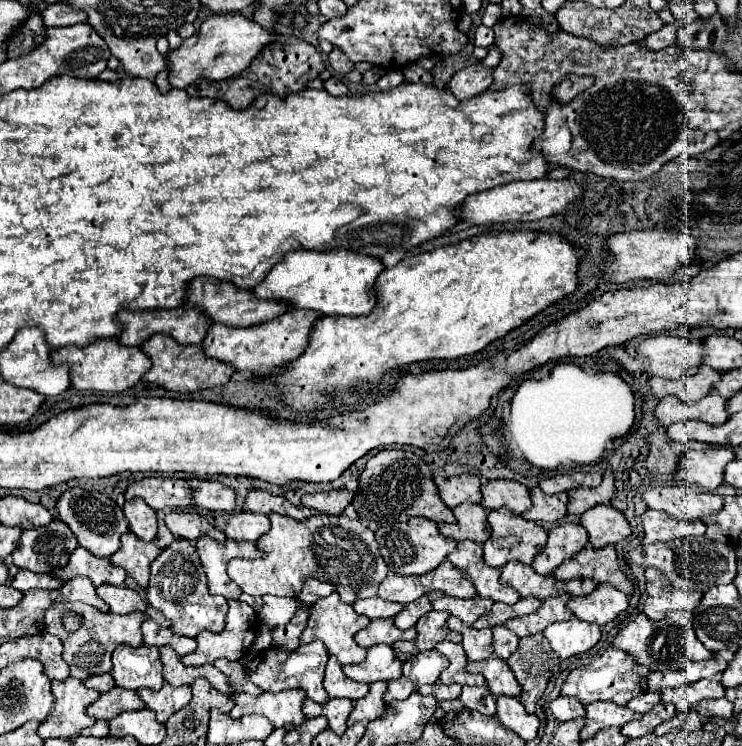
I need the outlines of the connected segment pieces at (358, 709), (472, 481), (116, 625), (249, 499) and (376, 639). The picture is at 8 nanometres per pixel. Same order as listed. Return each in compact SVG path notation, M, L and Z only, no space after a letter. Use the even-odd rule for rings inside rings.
M383 681L373 683L371 689L369 689L369 693L363 699L355 701L355 709L351 711L347 725L359 723L359 721L361 723L369 723L369 721L379 719L385 713L385 709L387 709L387 705L383 701L385 691L387 691L387 683L383 683Z
M475 475L451 477L445 485L439 487L439 495L449 509L455 509L465 501L481 503L481 479Z
M55 603L45 611L45 631L53 633L63 643L63 659L71 667L71 677L87 679L91 675L101 675L111 669L111 653L117 645L133 645L139 647L143 643L141 635L141 623L145 621L145 615L141 611L133 611L127 615L113 615L113 613L101 613L99 609L85 605L85 603ZM63 611L77 611L85 617L85 623L81 625L81 631L69 633L61 625L61 613Z
M253 489L245 497L245 509L253 511L253 513L273 513L275 511L275 513L293 517L297 521L305 519L305 513L301 511L301 507L295 507L283 495L271 495L271 493L265 493L261 489Z
M375 619L369 623L369 627L365 627L363 631L359 631L355 635L355 641L361 645L361 647L373 647L377 643L387 643L387 645L393 645L395 641L399 639L407 639L407 641L413 641L417 637L417 631L415 629L407 629L407 631L399 631L395 625L393 625L393 619Z

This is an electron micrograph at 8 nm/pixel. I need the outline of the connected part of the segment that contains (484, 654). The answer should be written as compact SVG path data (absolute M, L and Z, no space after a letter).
M457 617L447 619L447 627L463 635L463 649L467 653L469 661L483 661L493 655L493 645L491 645L491 629L473 629L465 627Z

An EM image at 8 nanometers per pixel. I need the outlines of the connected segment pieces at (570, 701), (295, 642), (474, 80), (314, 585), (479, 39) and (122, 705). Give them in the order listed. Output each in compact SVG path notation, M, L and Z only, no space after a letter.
M557 697L555 701L551 701L551 711L557 717L557 721L571 721L575 717L585 717L585 709L581 705L581 701L577 697Z
M305 607L299 609L285 627L279 627L273 631L273 643L287 651L295 651L299 647L299 635L307 627L307 619L309 619L309 611Z
M479 63L479 65L473 65L469 69L457 71L451 77L451 81L447 83L447 89L455 95L455 99L467 101L467 99L473 99L475 95L483 93L491 85L491 81L493 81L491 69L487 69Z
M307 579L303 581L303 589L301 589L301 595L299 599L307 605L315 603L319 597L327 597L335 591L335 585L331 583L323 583L323 581L317 581L317 579Z
M479 25L479 27L475 29L473 43L475 43L477 47L491 47L491 45L493 45L493 29L491 29L491 27L485 27L485 25Z
M113 687L111 691L101 693L99 699L87 707L87 713L95 719L111 721L113 717L121 715L123 711L139 711L143 707L145 707L145 703L139 699L139 695L135 691L129 691L123 687Z

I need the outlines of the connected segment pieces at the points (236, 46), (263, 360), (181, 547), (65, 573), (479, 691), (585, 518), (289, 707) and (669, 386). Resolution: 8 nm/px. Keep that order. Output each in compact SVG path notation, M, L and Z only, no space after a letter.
M211 15L203 21L201 29L195 35L183 39L183 43L175 51L165 55L169 71L167 79L171 87L177 89L185 89L201 77L211 81L229 79L247 69L251 59L267 45L267 41L271 43L273 39L275 35L271 31L265 31L261 25L241 15Z
M289 309L283 315L267 321L267 323L259 323L259 325L243 327L243 329L213 323L207 329L207 335L205 335L205 341L201 343L201 347L207 353L207 357L215 357L215 359L231 365L235 371L249 371L249 373L267 373L273 369L277 371L279 367L293 361L295 357L299 357L305 351L305 347L309 343L309 329L313 327L317 317L319 317L319 313L311 313L311 311L303 311L303 309Z
M175 539L151 565L151 579L147 585L147 603L161 611L177 635L197 637L201 631L219 633L225 629L227 599L209 595L207 577L199 561L197 549L187 539Z
M77 547L75 553L71 553L69 563L63 568L51 571L51 575L61 581L69 581L73 577L87 577L87 579L91 579L91 583L95 587L99 587L103 583L123 585L123 581L127 579L125 569L111 565L109 559L95 557L91 551L87 551L83 547Z
M463 685L463 691L461 691L459 699L467 709L475 709L483 715L495 715L495 697L487 689L487 685L481 685L481 687Z
M611 505L591 507L581 515L581 525L587 529L589 543L595 549L619 543L621 539L627 539L631 535L627 519Z
M303 689L277 691L277 693L261 693L259 697L251 697L247 693L239 693L235 699L235 707L231 709L231 717L239 719L243 715L265 715L273 727L283 725L299 725L305 715L301 711L301 703L305 699Z
M701 365L695 371L695 375L687 373L687 377L681 377L681 379L649 377L647 387L651 389L655 399L661 399L665 395L675 395L687 403L695 403L709 393L709 389L715 381L719 381L719 371L715 371L707 365Z

